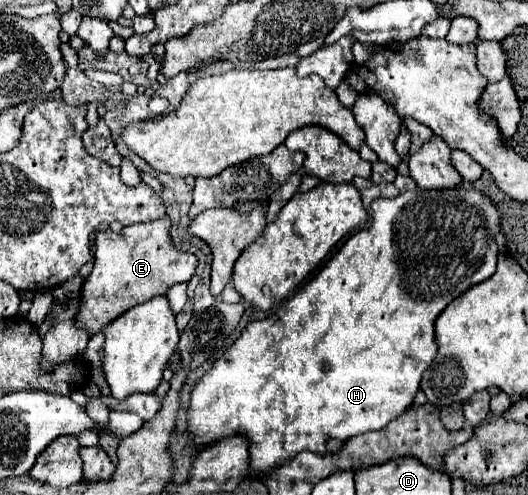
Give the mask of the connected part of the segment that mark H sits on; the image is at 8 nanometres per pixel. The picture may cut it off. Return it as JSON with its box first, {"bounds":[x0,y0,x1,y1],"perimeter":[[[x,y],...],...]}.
{"bounds":[188,188,500,476],"perimeter":[[[416,188],[412,192],[404,192],[396,198],[376,198],[372,204],[372,216],[368,228],[358,230],[352,234],[342,248],[328,260],[328,264],[304,286],[300,288],[290,300],[286,300],[274,314],[270,314],[264,320],[250,322],[242,336],[224,352],[222,358],[216,360],[210,372],[198,380],[198,384],[192,390],[190,410],[188,410],[188,430],[194,434],[196,444],[206,446],[210,442],[216,442],[220,438],[232,436],[232,434],[244,434],[250,440],[250,476],[260,476],[274,466],[282,464],[284,460],[294,458],[294,454],[302,450],[326,454],[324,442],[326,438],[338,438],[346,442],[348,438],[364,432],[382,430],[388,422],[398,418],[412,402],[420,388],[420,380],[424,370],[430,366],[434,356],[438,354],[436,338],[434,338],[434,322],[442,314],[442,310],[460,294],[464,294],[474,284],[490,278],[496,272],[496,258],[498,258],[498,246],[494,242],[494,236],[500,232],[500,210],[492,202],[492,198],[476,188],[448,188],[448,190],[422,190]]]}

